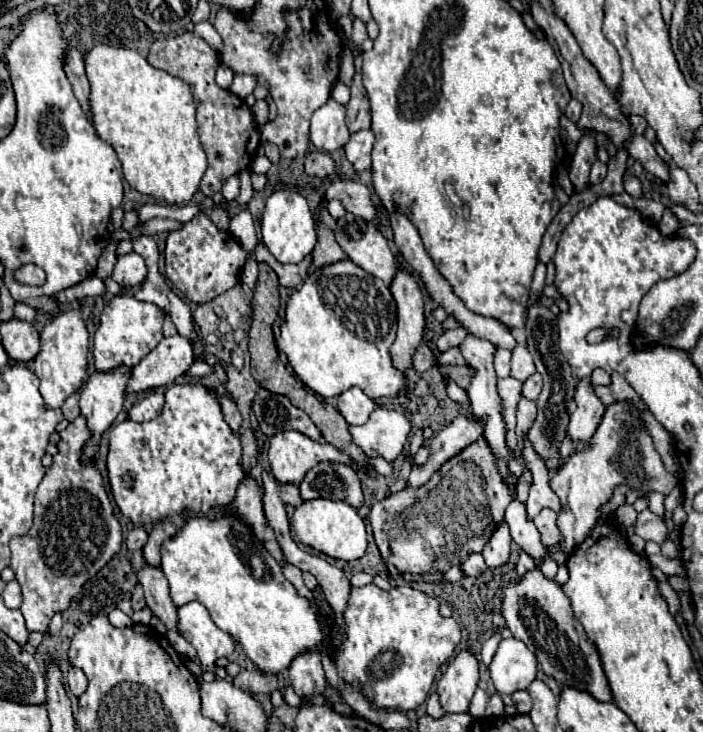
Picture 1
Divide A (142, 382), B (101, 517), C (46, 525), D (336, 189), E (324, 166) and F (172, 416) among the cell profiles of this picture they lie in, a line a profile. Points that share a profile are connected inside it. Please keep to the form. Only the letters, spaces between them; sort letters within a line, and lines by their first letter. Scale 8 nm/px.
A
B C
D
E
F

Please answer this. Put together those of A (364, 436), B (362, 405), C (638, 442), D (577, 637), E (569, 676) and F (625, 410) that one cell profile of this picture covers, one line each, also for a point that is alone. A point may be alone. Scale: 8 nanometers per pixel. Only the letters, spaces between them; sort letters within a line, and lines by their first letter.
A
B
C F
D E

